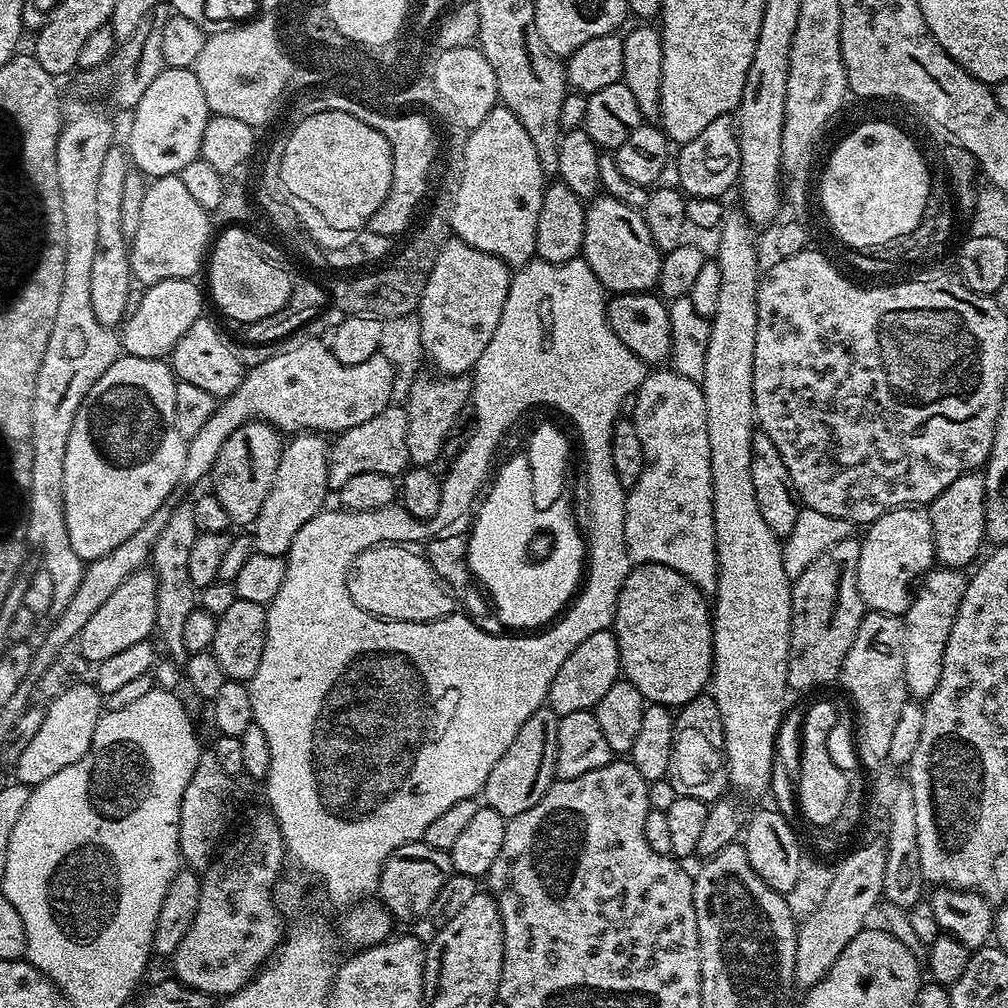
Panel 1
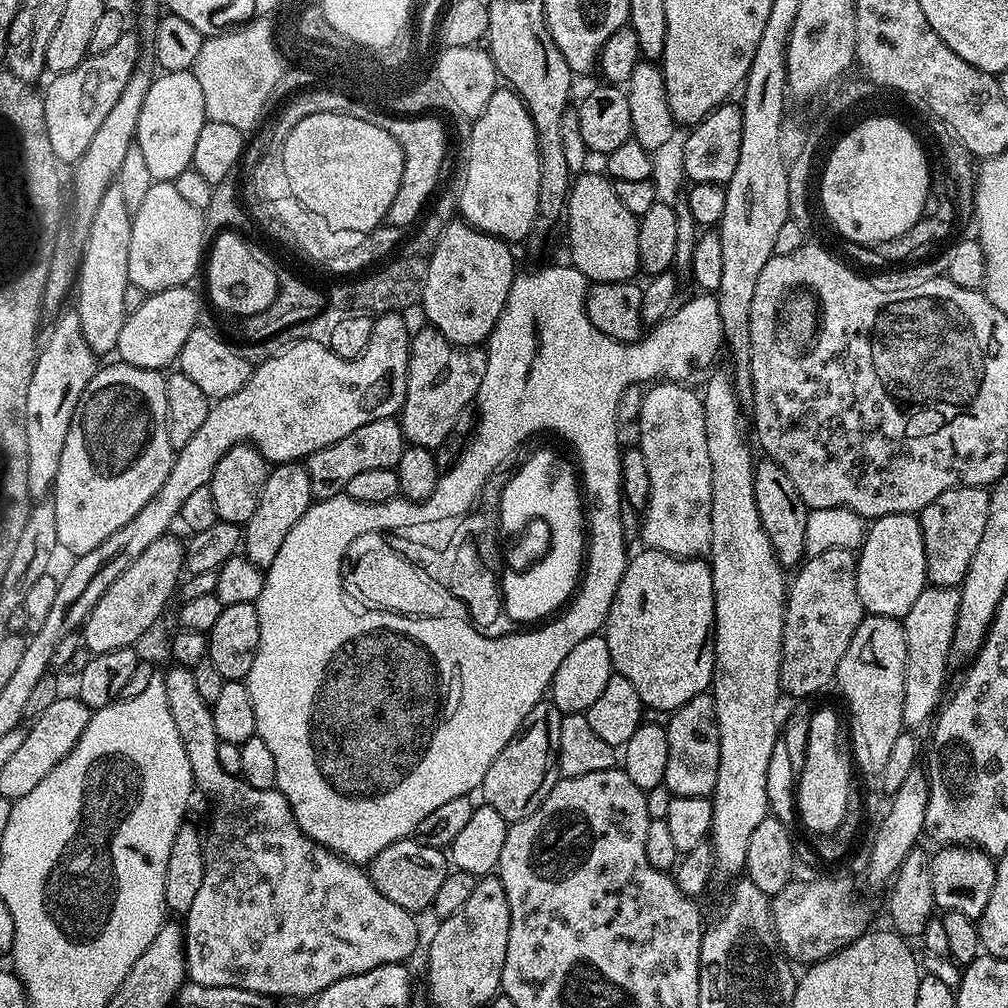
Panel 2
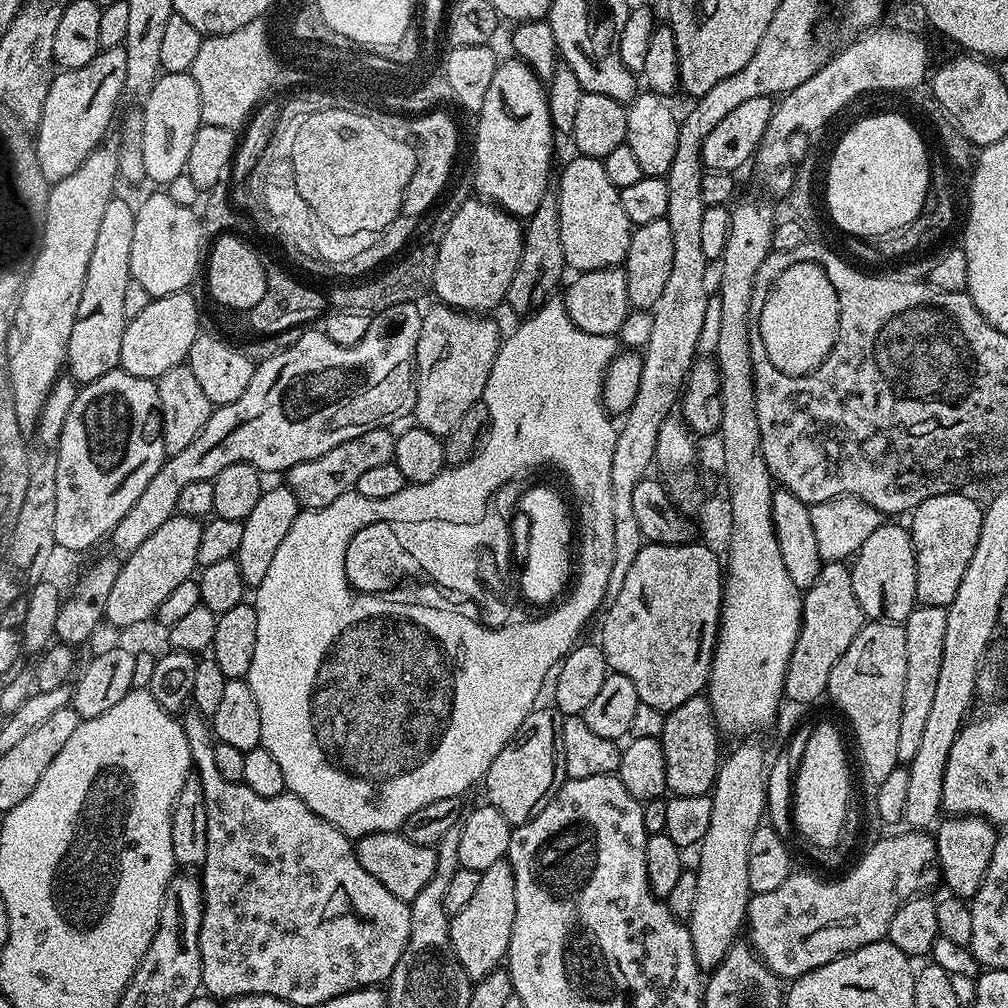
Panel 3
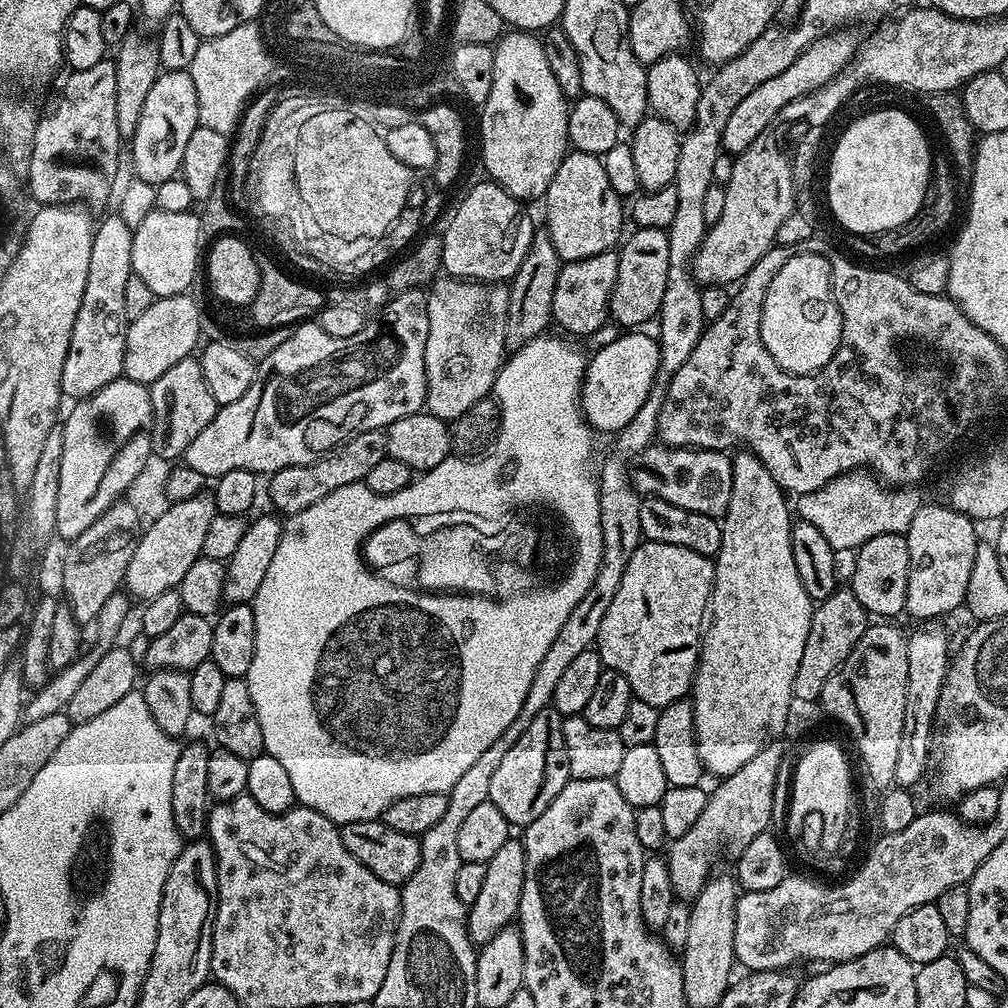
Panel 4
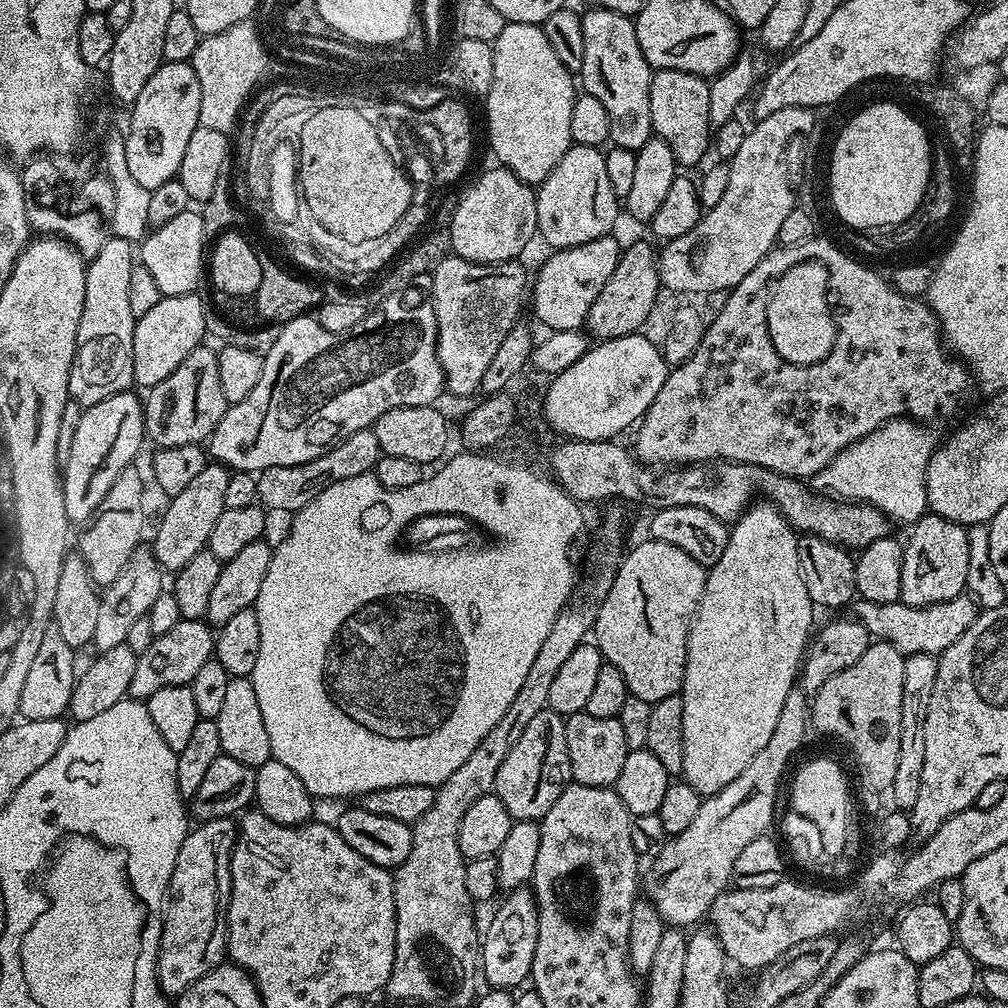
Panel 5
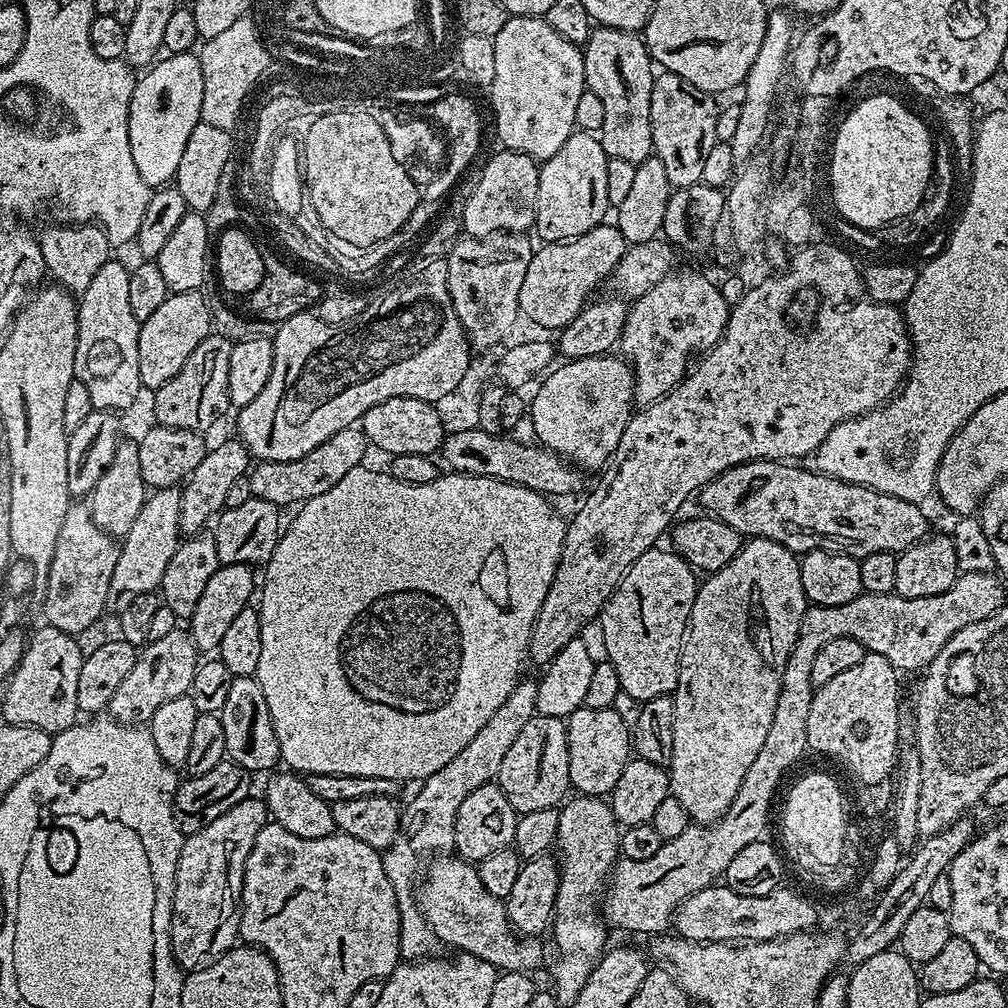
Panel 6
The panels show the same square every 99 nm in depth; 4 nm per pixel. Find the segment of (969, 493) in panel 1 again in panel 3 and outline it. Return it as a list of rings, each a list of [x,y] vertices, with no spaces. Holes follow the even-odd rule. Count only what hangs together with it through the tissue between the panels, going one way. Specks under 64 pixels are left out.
[[[963,491],[938,494],[934,498],[926,498],[910,513],[910,531],[914,542],[916,555],[916,602],[926,607],[940,607],[947,609],[950,602],[954,602],[954,594],[958,594],[958,586],[962,577],[966,575],[966,566],[970,566],[970,557],[974,555],[974,546],[978,546],[978,534],[982,534],[982,518],[984,508],[976,500],[963,496]]]

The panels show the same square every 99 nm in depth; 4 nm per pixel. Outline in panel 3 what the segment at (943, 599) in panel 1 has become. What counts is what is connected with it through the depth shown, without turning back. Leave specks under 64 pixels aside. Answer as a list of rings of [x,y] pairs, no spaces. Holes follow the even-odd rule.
[[[919,605],[904,622],[906,634],[906,685],[902,698],[902,727],[898,730],[898,758],[907,762],[914,758],[918,742],[922,742],[922,726],[934,702],[939,667],[942,666],[943,639],[946,638],[947,609]]]

